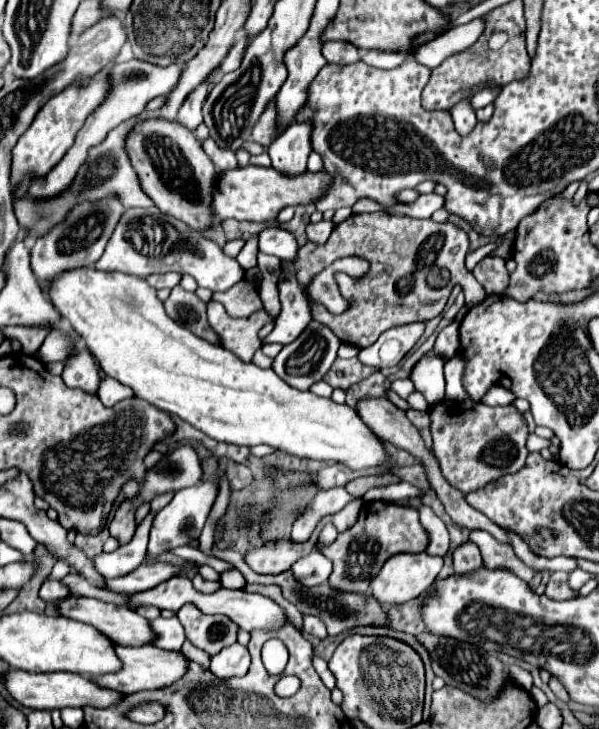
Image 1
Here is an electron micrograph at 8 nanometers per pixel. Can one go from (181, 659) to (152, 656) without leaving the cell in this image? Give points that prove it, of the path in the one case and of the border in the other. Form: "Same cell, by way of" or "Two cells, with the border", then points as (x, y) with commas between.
Same cell, by way of (167, 667)

